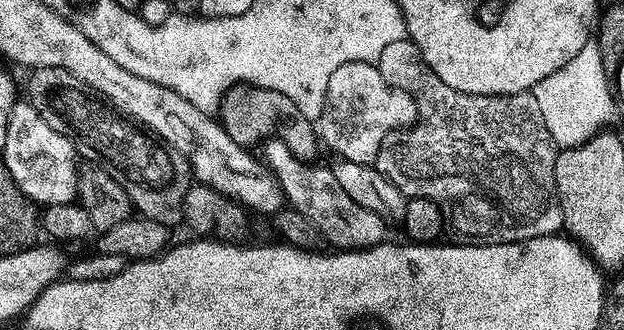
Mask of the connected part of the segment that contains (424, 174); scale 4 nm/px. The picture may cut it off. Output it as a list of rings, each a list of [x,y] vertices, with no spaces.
[[[407,39],[384,47],[376,63],[384,83],[412,95],[418,108],[416,124],[403,137],[391,136],[378,152],[376,168],[402,192],[406,198],[423,197],[435,201],[442,209],[447,226],[459,233],[459,238],[487,245],[507,245],[513,241],[532,239],[530,233],[550,225],[557,234],[563,228],[562,208],[554,186],[556,146],[540,115],[540,103],[533,92],[500,95],[472,95],[448,87],[423,61],[414,42]]]

